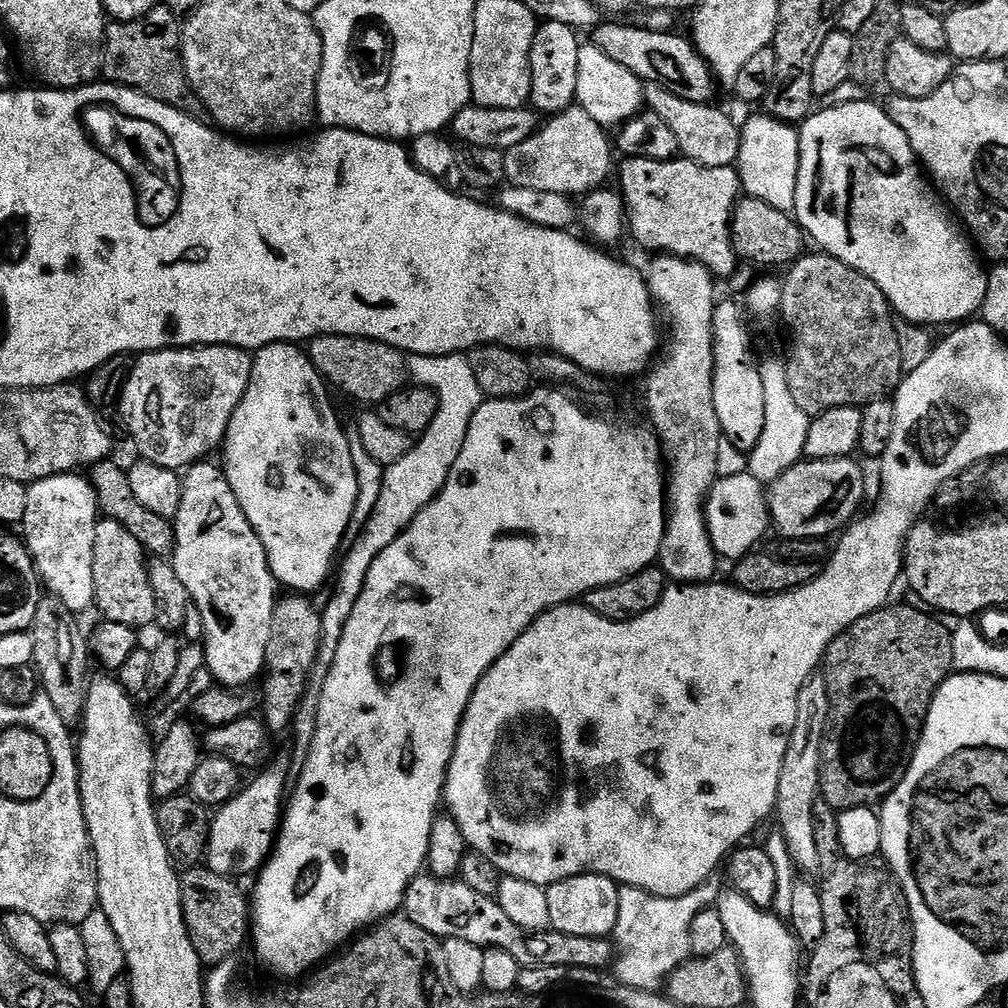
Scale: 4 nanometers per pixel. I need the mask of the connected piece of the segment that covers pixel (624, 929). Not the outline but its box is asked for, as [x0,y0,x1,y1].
[614,888,696,992]

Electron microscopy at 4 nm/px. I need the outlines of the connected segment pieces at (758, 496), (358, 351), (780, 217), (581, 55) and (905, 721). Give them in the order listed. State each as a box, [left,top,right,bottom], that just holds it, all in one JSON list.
[[706,472,770,562],[306,336,406,406],[732,195,806,269],[576,42,645,130],[820,603,954,812]]

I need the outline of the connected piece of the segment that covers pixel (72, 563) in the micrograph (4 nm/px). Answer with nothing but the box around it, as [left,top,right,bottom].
[22,474,98,614]

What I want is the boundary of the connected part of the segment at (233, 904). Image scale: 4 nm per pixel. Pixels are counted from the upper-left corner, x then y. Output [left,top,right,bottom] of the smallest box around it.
[180,866,250,966]

